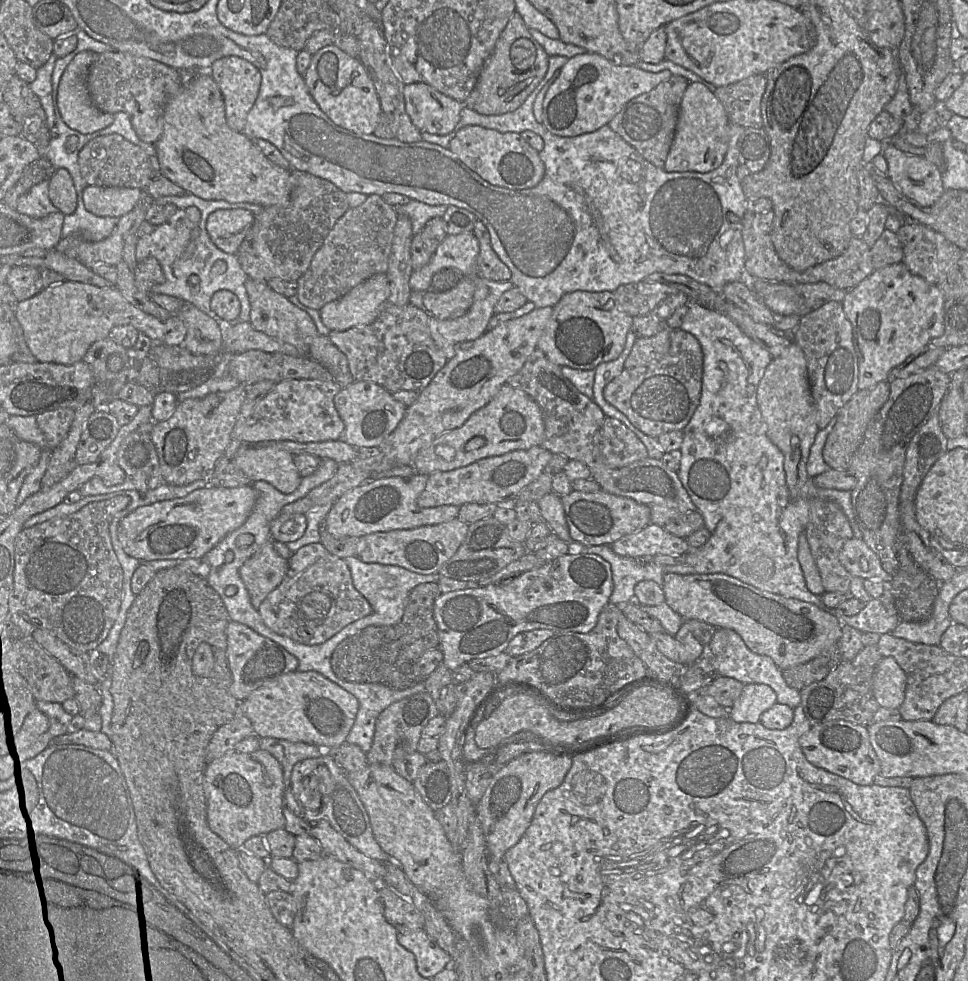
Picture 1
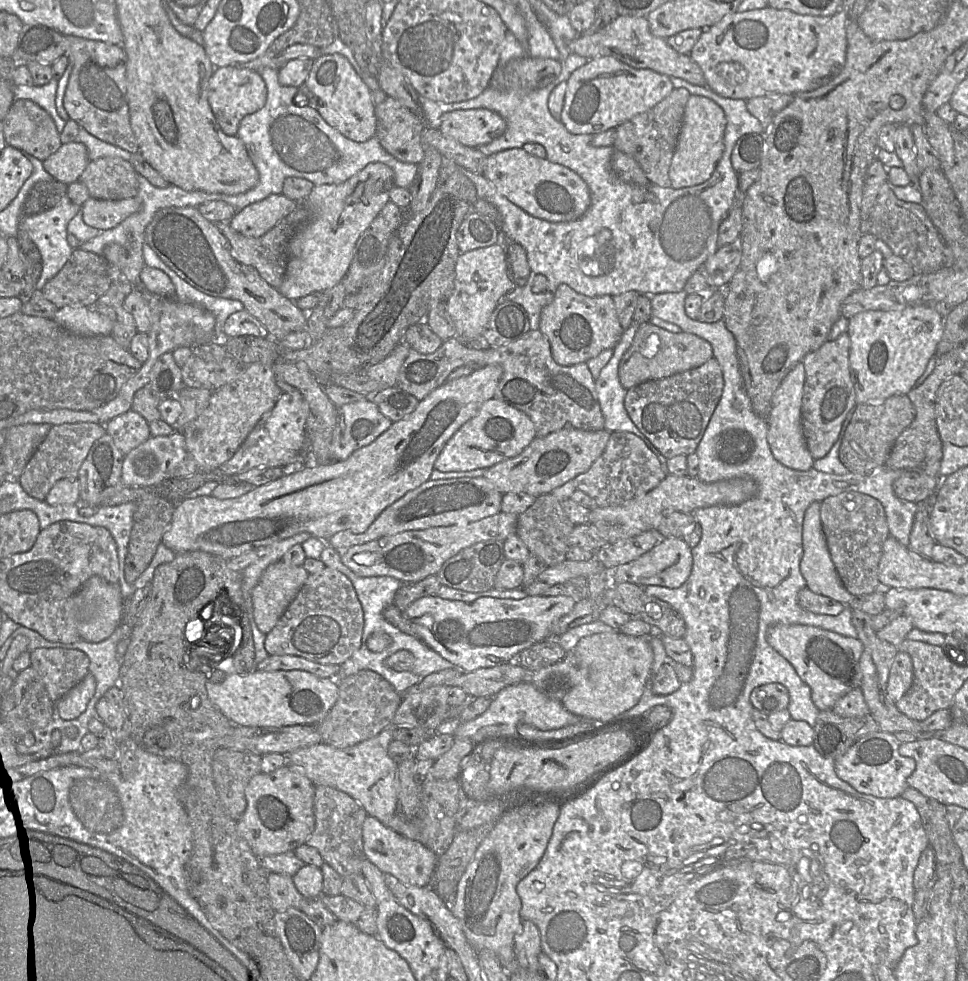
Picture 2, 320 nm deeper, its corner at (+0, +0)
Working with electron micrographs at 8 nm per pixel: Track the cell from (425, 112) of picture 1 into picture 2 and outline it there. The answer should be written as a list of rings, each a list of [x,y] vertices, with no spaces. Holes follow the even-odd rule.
[[[487,109],[454,110],[441,116],[439,131],[462,145],[478,147],[499,137],[506,129],[505,120],[496,112]]]

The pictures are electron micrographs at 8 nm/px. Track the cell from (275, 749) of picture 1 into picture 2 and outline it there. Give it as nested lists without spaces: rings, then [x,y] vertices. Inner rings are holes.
[[[319,785],[315,787],[313,810],[315,828],[306,844],[316,848],[342,877],[361,873],[362,863],[367,858],[362,836],[363,823],[368,816],[364,807],[341,790]]]

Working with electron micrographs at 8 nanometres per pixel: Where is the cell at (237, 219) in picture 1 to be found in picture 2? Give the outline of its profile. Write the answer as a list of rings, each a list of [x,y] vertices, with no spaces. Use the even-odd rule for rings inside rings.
[[[275,194],[250,204],[232,217],[229,224],[246,237],[259,238],[271,230],[298,205],[283,194]]]

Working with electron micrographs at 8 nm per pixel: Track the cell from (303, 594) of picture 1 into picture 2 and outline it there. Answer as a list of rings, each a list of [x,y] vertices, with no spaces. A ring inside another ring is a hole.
[[[325,567],[319,572],[309,574],[275,627],[266,634],[264,646],[269,655],[299,656],[321,665],[341,665],[360,648],[363,627],[363,610],[353,584],[341,572]]]

